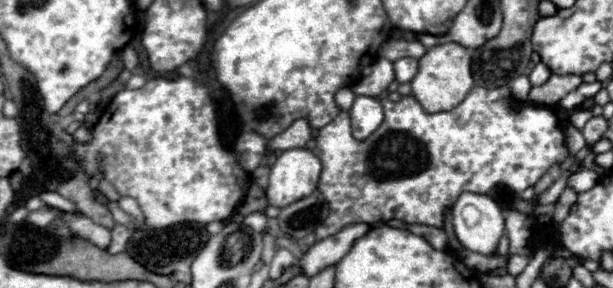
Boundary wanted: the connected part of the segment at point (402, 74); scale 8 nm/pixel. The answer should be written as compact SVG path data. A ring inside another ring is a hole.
M400 58L394 62L394 72L398 82L410 82L412 76L418 70L418 60L416 58Z

